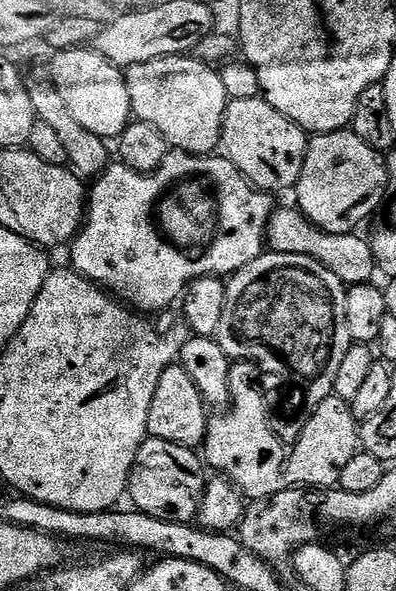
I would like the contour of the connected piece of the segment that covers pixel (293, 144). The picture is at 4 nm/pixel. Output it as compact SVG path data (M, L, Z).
M243 98L242 100L230 100L225 107L220 147L223 149L225 159L234 164L255 187L263 192L278 194L277 192L283 191L284 188L292 189L297 179L301 177L309 140L305 129L291 122L291 118L279 114L279 110L275 110L275 106L271 106L264 98Z

